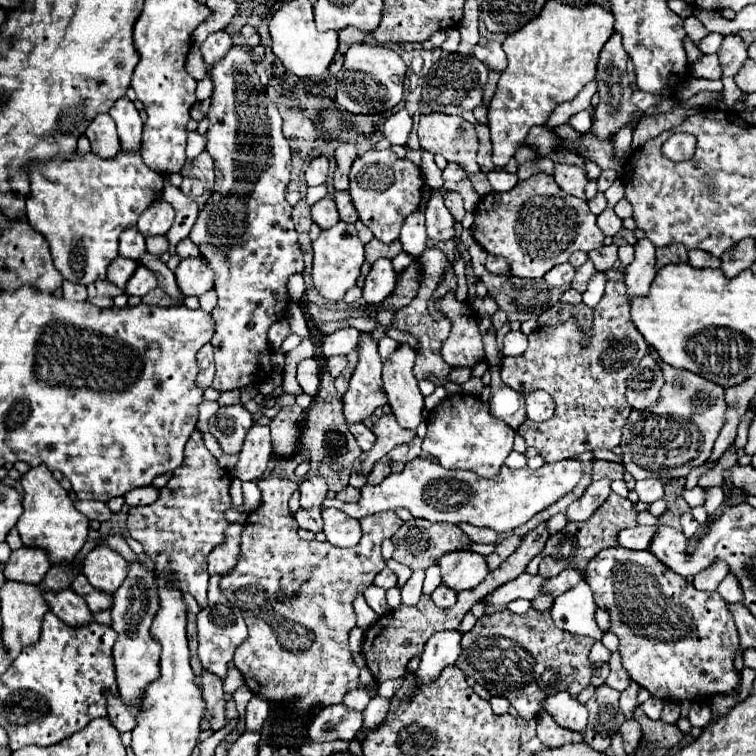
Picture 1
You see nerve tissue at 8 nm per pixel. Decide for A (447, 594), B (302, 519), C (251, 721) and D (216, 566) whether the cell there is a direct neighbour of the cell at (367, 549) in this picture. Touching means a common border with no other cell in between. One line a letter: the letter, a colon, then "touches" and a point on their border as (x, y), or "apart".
A: apart
B: touches (293, 520)
C: touches (263, 698)
D: touches (239, 555)

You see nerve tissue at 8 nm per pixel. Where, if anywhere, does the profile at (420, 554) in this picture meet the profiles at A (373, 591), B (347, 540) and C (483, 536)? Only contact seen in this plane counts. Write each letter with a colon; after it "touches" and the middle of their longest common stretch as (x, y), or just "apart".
A: apart
B: apart
C: touches (465, 533)

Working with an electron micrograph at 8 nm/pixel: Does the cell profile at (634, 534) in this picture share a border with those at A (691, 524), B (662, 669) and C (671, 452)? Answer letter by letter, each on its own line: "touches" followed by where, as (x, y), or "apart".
A: apart
B: touches (631, 549)
C: apart

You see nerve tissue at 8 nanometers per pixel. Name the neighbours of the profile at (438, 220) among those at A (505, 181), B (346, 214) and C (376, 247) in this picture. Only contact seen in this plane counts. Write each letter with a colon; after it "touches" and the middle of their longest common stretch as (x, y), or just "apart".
A: apart
B: apart
C: apart

